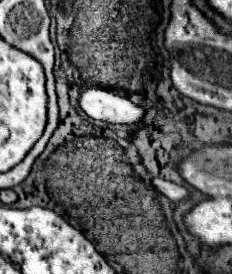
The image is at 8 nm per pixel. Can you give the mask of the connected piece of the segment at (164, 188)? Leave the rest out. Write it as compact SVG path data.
M152 178L152 186L154 186L160 194L164 194L168 200L172 200L172 202L182 200L182 198L188 196L188 190L186 190L184 186L178 186L178 184L168 182L168 180L164 180L164 178Z

